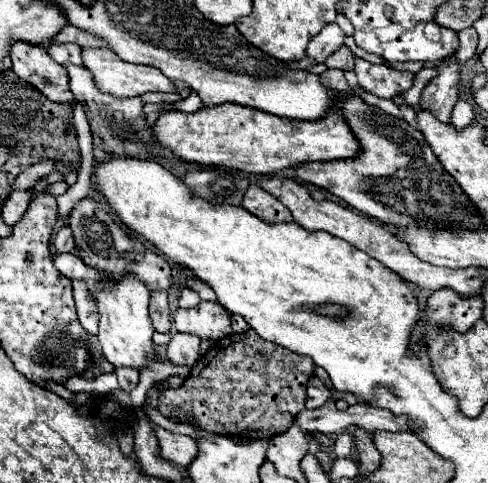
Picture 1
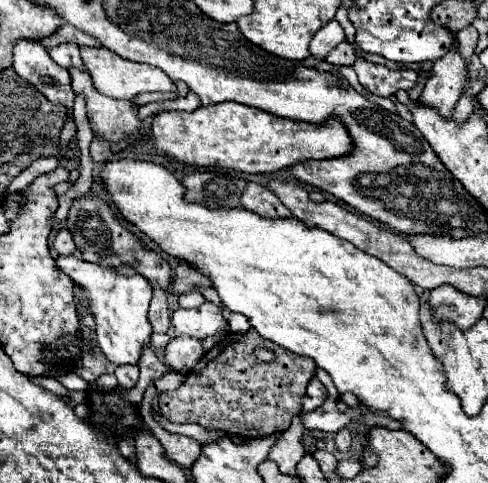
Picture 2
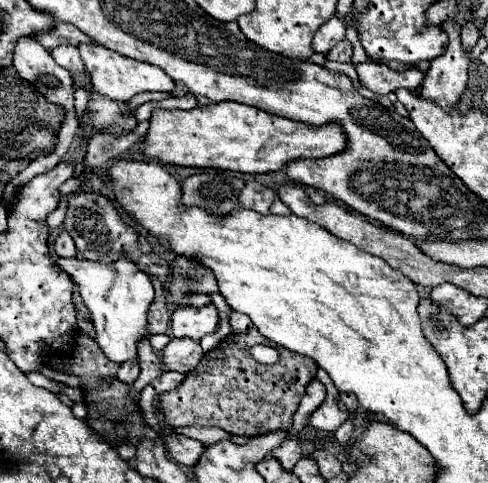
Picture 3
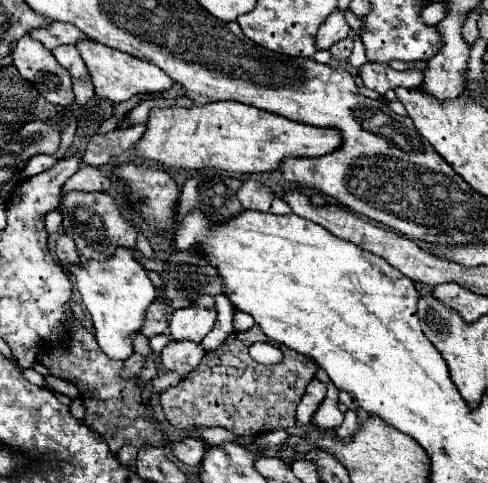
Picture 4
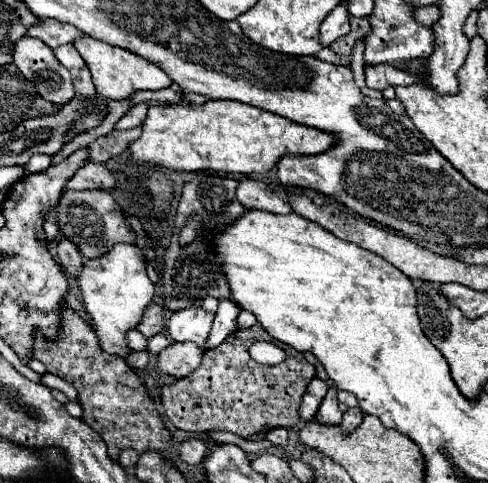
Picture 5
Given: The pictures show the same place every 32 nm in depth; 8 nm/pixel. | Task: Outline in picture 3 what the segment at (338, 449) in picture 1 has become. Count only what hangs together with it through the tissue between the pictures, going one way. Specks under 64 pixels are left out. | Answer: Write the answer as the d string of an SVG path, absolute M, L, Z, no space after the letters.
M354 416L334 432L334 438L336 438L340 444L348 444L352 430L354 430Z

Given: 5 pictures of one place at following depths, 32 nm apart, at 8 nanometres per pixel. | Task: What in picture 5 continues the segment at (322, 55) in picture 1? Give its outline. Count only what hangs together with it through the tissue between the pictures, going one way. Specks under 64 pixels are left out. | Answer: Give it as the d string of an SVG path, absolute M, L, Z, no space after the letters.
M340 2L322 22L320 26L320 40L324 46L330 46L336 38L344 36L350 32L350 20L348 20L348 4L350 2Z

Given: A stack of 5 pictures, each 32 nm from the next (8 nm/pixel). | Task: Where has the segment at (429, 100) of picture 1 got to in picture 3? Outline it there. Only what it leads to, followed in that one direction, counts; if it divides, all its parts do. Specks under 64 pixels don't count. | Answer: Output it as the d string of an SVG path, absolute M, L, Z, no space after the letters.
M446 20L440 24L440 28L448 36L448 46L440 56L430 60L430 68L420 86L420 94L448 108L450 104L458 102L466 90L470 58L460 42L460 24Z

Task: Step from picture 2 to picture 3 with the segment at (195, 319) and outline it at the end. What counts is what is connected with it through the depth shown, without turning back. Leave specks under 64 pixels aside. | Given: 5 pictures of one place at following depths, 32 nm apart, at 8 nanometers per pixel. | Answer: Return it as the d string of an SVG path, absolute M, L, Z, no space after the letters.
M214 304L202 308L178 308L172 314L170 330L174 338L192 338L200 342L218 326L218 310Z

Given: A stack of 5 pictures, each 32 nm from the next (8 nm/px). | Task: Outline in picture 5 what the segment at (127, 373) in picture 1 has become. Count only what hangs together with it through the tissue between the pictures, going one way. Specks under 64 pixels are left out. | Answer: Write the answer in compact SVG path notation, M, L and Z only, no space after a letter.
M146 350L132 352L132 354L130 354L130 358L126 358L126 362L128 362L136 372L140 372L142 368L146 368L146 366L148 366L148 362L150 362L150 352L146 352Z

